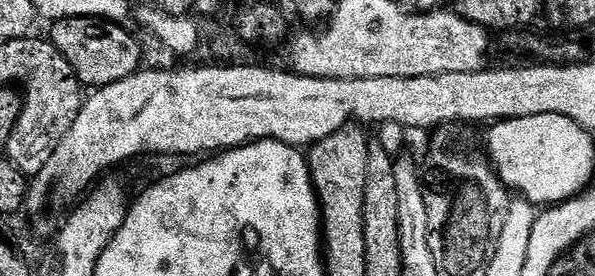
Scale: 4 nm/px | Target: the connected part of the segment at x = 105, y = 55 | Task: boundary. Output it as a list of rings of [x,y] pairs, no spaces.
[[[71,16],[67,20],[58,20],[47,33],[48,39],[67,58],[77,80],[89,90],[111,86],[142,67],[141,44],[120,23],[87,16]]]

